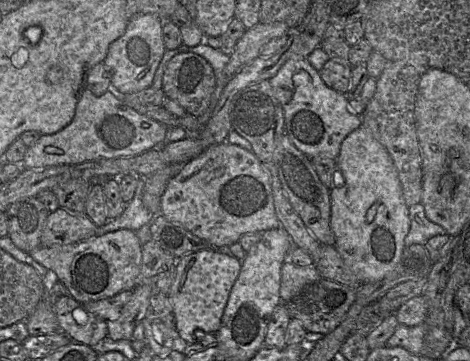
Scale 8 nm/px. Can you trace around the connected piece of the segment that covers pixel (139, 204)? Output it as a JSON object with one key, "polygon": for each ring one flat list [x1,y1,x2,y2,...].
{"polygon":[[139,177,133,200,126,206,119,217,108,220,106,224,99,227,98,235,104,235,120,229,136,232,155,218,156,215,148,210,143,203,144,186,145,178]]}

